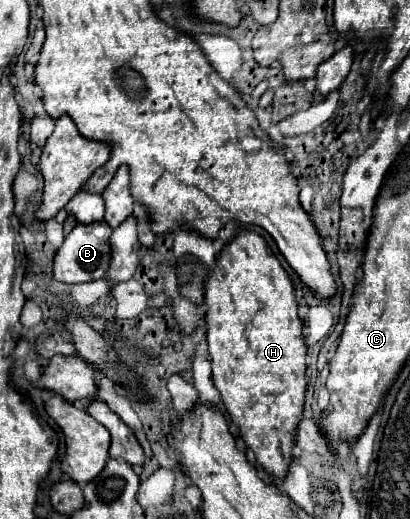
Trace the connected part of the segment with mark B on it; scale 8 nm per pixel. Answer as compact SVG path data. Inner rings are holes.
M105 222L95 224L77 224L63 240L63 244L55 250L53 260L53 278L65 284L81 284L103 278L109 268L109 236L111 228Z

